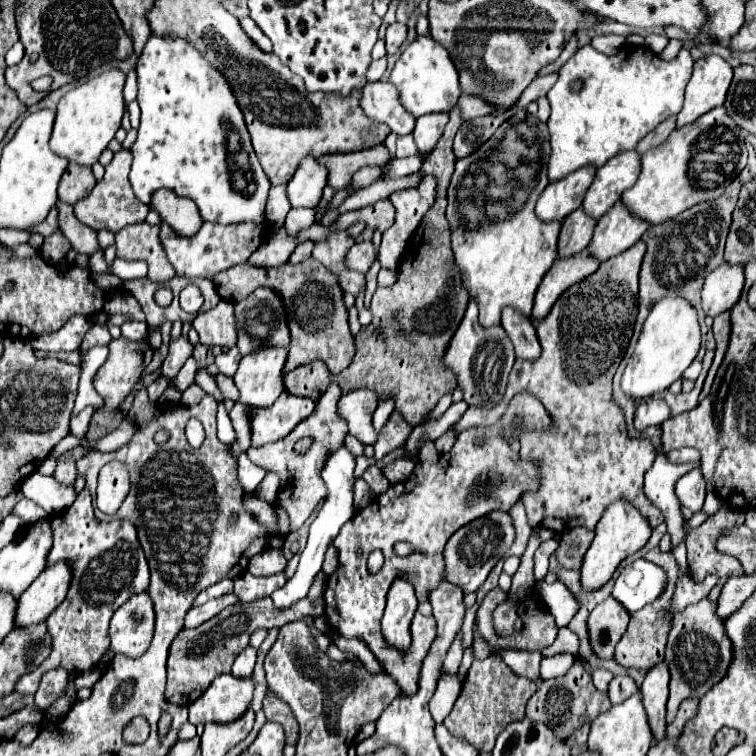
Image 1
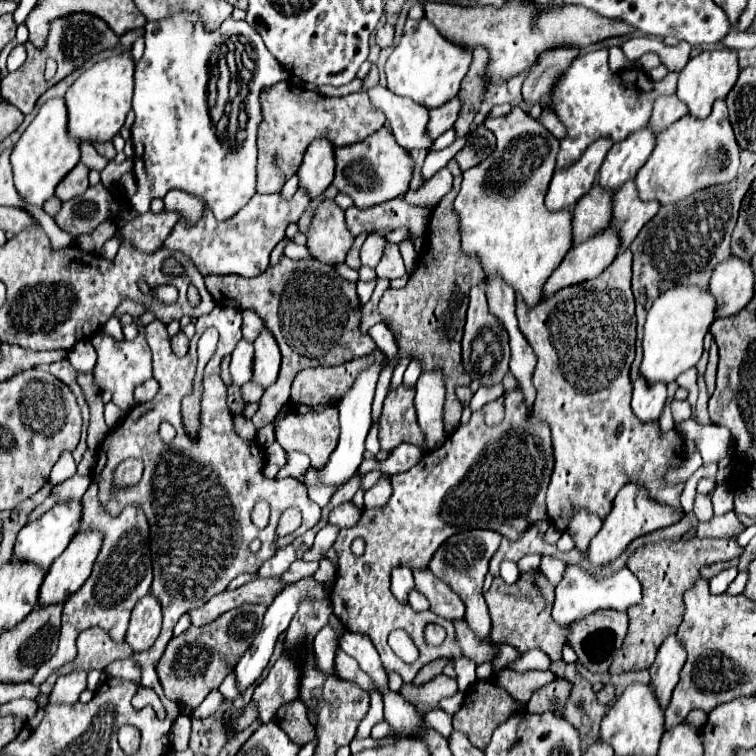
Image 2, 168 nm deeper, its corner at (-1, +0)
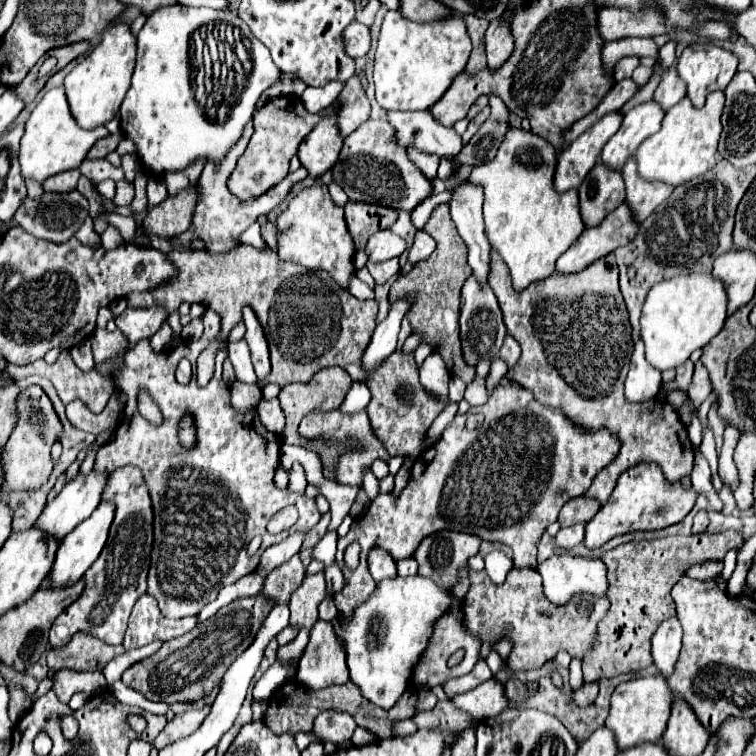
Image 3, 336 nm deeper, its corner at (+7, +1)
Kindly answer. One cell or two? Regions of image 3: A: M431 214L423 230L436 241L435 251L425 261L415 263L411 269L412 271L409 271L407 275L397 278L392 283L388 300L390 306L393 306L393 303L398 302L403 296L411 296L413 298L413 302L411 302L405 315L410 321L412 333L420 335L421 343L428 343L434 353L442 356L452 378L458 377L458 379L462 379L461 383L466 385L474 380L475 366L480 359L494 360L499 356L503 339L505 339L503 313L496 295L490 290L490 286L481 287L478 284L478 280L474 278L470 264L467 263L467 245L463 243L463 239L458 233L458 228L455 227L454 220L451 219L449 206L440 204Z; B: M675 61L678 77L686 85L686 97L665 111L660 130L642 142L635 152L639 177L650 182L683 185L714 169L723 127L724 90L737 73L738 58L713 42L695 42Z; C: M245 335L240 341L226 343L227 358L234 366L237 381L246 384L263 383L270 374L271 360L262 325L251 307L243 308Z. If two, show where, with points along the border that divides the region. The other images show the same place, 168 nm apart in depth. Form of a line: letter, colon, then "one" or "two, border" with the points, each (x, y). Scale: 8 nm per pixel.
A: two, border (472, 273), (463, 283), (460, 290), (458, 337), (462, 358), (470, 366), (474, 367)
B: two, border (723, 92), (721, 90), (714, 90), (705, 99), (700, 108), (696, 108), (686, 97)
C: two, border (243, 337), (249, 349), (253, 371), (258, 382)

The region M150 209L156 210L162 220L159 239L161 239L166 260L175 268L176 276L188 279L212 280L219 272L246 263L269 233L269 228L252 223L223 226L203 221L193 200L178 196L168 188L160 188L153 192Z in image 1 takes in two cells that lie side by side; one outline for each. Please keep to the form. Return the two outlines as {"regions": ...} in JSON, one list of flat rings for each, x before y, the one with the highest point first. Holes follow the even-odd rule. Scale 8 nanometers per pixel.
{"regions":[[[168,188,153,192,150,209,156,210,162,222,169,225,175,233,185,237,195,236,204,222,193,200,178,196]],[[204,221,195,236,181,236,174,232,169,225,162,222,159,239,165,251,166,260,175,268,176,276,188,279,212,280,219,272,229,270,238,264,246,263,249,256,257,251,262,241,266,239,269,228,252,223,216,224]]]}

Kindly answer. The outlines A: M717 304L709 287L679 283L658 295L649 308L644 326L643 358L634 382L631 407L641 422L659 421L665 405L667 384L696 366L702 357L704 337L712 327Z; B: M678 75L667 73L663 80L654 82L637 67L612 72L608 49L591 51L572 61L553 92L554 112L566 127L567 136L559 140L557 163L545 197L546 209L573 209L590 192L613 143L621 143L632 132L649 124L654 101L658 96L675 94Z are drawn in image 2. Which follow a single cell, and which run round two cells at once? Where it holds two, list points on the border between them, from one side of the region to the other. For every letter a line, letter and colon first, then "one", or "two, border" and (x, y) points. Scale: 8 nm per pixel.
A: two, border (639, 375), (641, 374), (651, 382), (661, 380), (666, 384)
B: two, border (613, 142), (608, 136), (603, 135), (596, 139), (577, 160), (566, 167), (555, 169)

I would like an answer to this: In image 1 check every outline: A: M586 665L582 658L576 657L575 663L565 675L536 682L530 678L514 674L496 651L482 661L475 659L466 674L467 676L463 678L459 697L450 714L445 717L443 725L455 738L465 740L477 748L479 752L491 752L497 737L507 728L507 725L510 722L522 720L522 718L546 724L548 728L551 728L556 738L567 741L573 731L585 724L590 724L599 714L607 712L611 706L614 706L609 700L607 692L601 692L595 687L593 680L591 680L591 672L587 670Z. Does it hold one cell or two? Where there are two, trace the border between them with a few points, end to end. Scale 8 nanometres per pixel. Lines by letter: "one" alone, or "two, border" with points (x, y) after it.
A: two, border (537, 682), (534, 692), (525, 704), (526, 717)

